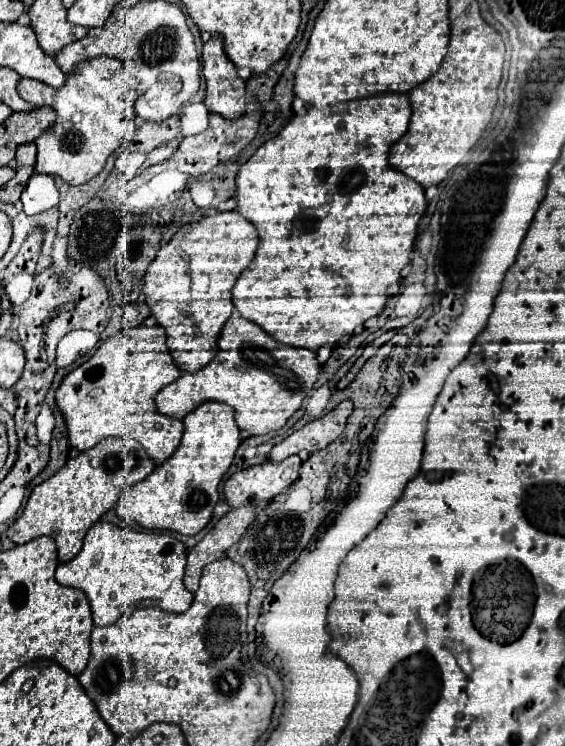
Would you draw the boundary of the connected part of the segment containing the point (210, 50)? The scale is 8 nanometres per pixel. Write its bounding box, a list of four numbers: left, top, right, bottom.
[202,36,246,118]

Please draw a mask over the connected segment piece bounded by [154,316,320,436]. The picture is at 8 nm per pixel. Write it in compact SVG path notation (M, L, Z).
M228 318L218 340L218 352L212 362L194 374L182 374L174 384L164 386L154 402L158 412L172 418L184 418L202 402L224 402L234 408L236 424L250 436L280 430L288 418L302 406L320 372L316 352L278 344L270 334L246 318Z

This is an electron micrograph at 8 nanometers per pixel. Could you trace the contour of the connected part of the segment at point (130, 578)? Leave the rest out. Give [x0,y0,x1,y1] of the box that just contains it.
[56,522,192,626]

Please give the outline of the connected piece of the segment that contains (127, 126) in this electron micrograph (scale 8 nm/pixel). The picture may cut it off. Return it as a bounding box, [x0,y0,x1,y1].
[18,58,144,186]

